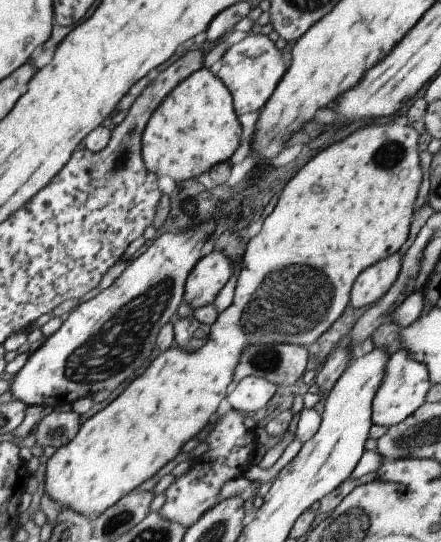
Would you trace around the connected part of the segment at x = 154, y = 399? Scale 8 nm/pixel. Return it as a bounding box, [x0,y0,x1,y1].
[43,124,420,523]

